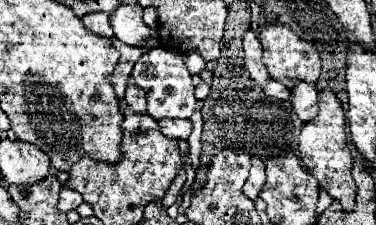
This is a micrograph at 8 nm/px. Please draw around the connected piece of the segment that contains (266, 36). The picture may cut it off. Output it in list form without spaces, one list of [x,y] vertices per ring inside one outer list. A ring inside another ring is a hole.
[[[266,24],[266,28],[260,32],[258,40],[264,48],[264,60],[270,76],[278,80],[280,84],[294,88],[298,82],[316,82],[320,76],[320,56],[318,50],[304,42],[296,32],[290,30],[286,24]]]

